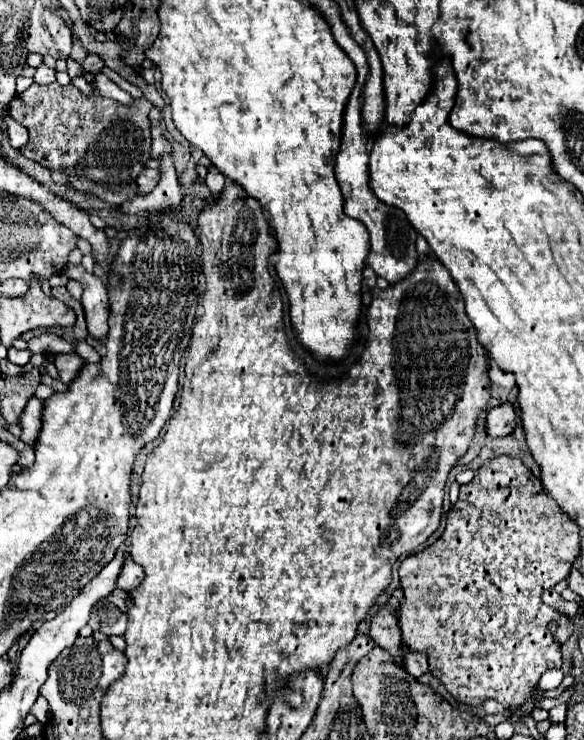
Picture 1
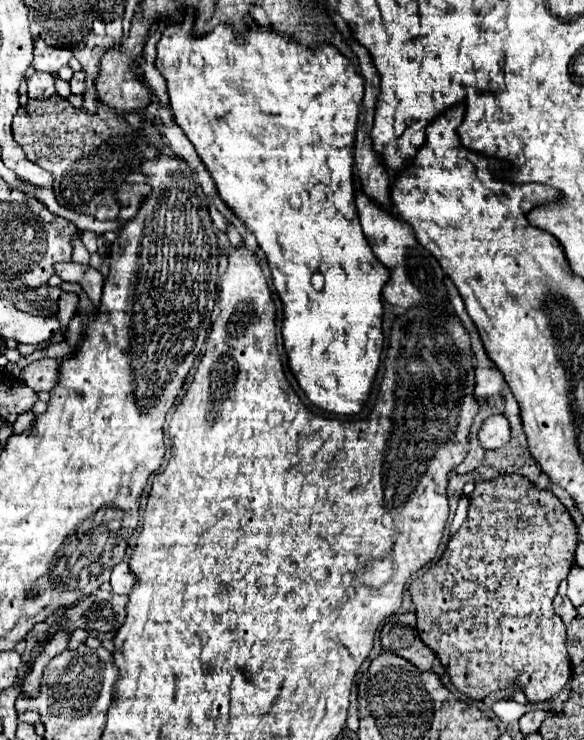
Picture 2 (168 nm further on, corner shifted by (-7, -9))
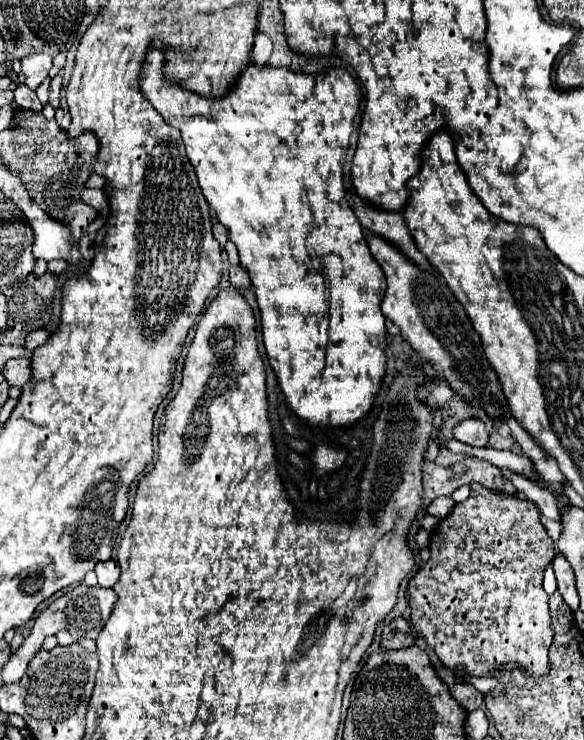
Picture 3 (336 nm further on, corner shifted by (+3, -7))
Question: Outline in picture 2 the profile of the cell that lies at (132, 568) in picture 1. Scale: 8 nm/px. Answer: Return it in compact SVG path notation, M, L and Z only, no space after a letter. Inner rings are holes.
M120 562L118 566L114 566L110 584L112 584L112 588L114 588L116 594L130 594L132 586L136 584L136 578L132 576L132 572L130 572L130 568L128 568L126 562Z

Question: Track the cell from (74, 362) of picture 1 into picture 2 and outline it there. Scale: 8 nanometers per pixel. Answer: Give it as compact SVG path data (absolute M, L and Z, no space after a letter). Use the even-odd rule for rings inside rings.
M42 358L22 368L20 380L26 386L30 386L34 392L52 390L56 386L56 372L58 372L58 360Z

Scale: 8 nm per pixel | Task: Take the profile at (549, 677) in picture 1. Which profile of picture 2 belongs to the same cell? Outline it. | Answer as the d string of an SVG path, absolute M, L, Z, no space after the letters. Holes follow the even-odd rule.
M494 702L492 706L492 712L502 720L502 722L512 722L512 720L518 720L520 716L524 716L526 712L530 710L538 710L538 708L544 708L544 710L552 710L552 706L534 706L534 704L518 704L518 702Z

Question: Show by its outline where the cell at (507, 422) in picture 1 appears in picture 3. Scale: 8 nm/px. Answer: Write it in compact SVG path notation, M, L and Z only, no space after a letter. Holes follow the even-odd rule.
M470 418L470 420L460 422L454 428L454 438L464 442L464 444L470 444L470 446L486 446L488 440L490 440L490 434L488 434L482 420Z

